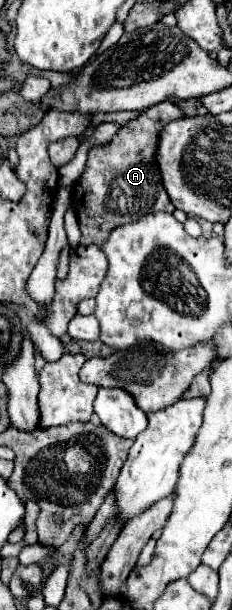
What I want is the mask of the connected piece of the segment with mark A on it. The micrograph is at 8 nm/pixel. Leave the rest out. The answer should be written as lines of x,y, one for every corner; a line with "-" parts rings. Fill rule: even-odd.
158,103
124,125
110,143
96,145
88,151
88,161
82,177
76,183
76,193
72,189
72,209
76,211
82,231
80,245
100,247
108,239
108,233
124,223
134,223
136,219
154,211
174,211
168,193
160,183
154,151
156,133
160,127
180,117
184,117
184,113
174,103

